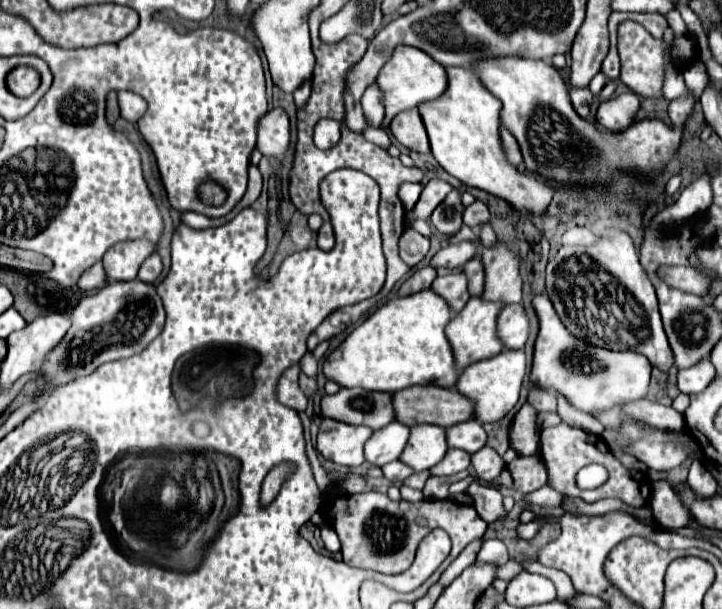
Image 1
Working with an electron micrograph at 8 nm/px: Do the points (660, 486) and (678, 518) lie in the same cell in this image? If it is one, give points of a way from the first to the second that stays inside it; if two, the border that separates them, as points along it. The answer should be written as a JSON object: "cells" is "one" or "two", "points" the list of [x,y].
{"cells":"one","points":[[678,517]]}

